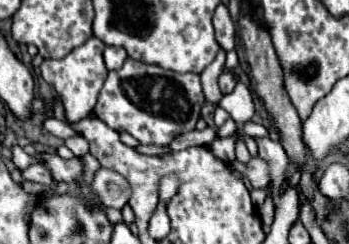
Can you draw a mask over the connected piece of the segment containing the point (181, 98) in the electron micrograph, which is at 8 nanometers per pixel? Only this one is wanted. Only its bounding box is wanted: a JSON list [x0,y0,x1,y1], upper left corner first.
[95,59,205,145]

